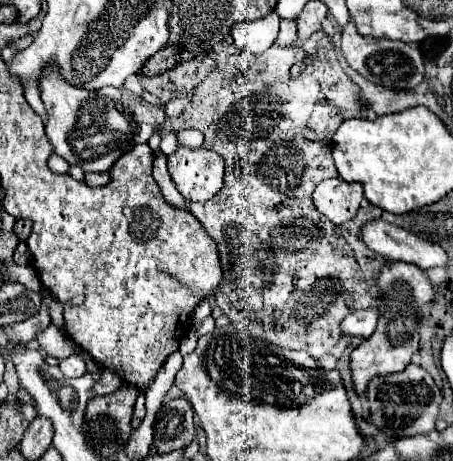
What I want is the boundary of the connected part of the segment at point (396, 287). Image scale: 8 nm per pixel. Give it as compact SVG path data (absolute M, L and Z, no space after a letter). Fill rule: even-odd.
M388 262L378 278L380 294L384 296L378 304L380 318L374 334L364 340L358 348L350 354L350 370L352 370L352 382L354 392L364 394L368 390L368 384L374 376L386 376L394 372L402 372L410 362L414 352L418 350L418 330L422 322L420 308L430 304L434 298L434 284L428 280L426 272L416 268L414 264L406 262Z

